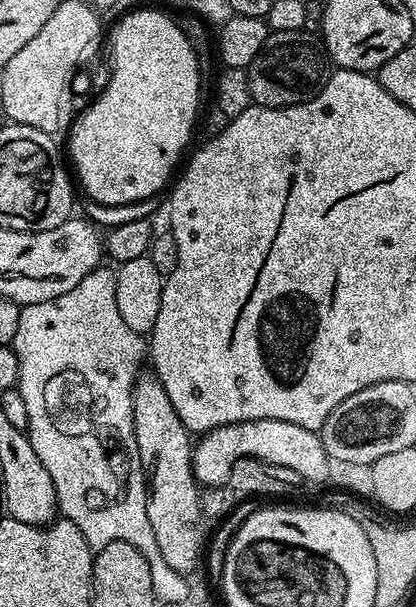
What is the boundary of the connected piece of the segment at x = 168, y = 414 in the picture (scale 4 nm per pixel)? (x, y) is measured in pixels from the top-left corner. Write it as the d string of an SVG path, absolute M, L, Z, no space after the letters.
M152 372L142 373L133 384L134 406L134 430L135 441L138 444L139 459L142 460L142 468L148 479L147 519L151 520L151 530L155 532L155 540L159 543L159 550L163 552L163 558L175 572L189 576L197 565L202 565L203 555L207 550L207 530L201 523L203 519L203 490L196 476L193 475L194 439L189 429L179 420L175 407L164 390L163 384L157 375Z

